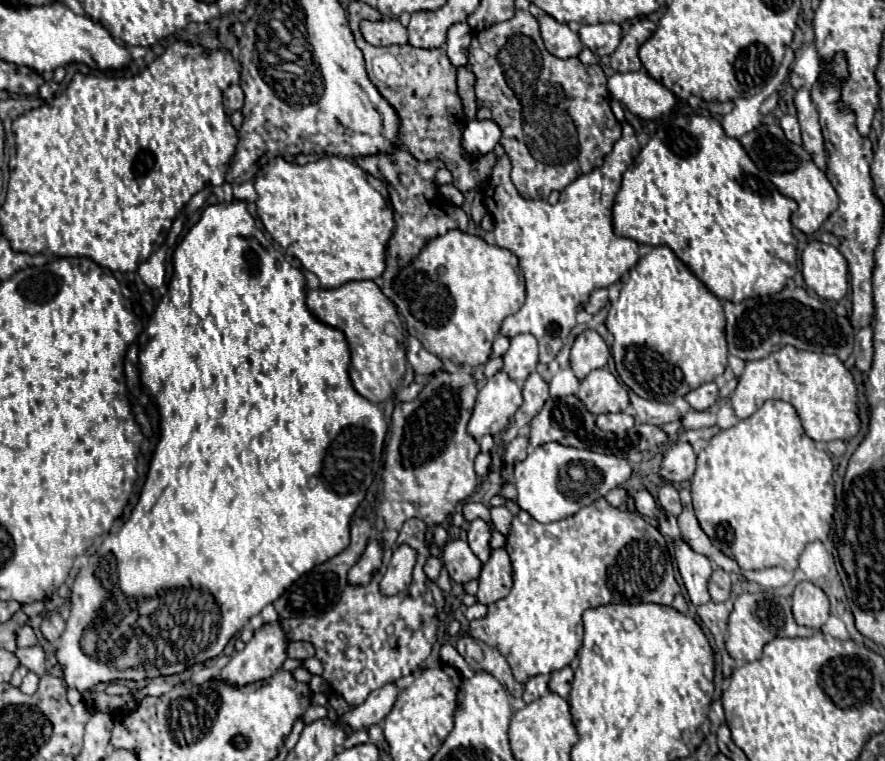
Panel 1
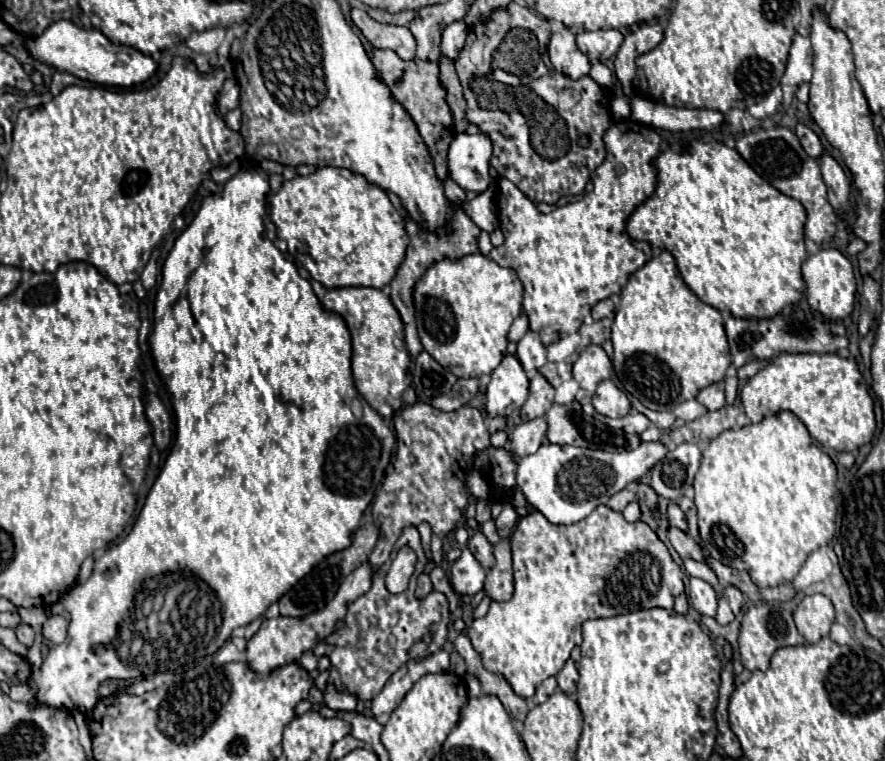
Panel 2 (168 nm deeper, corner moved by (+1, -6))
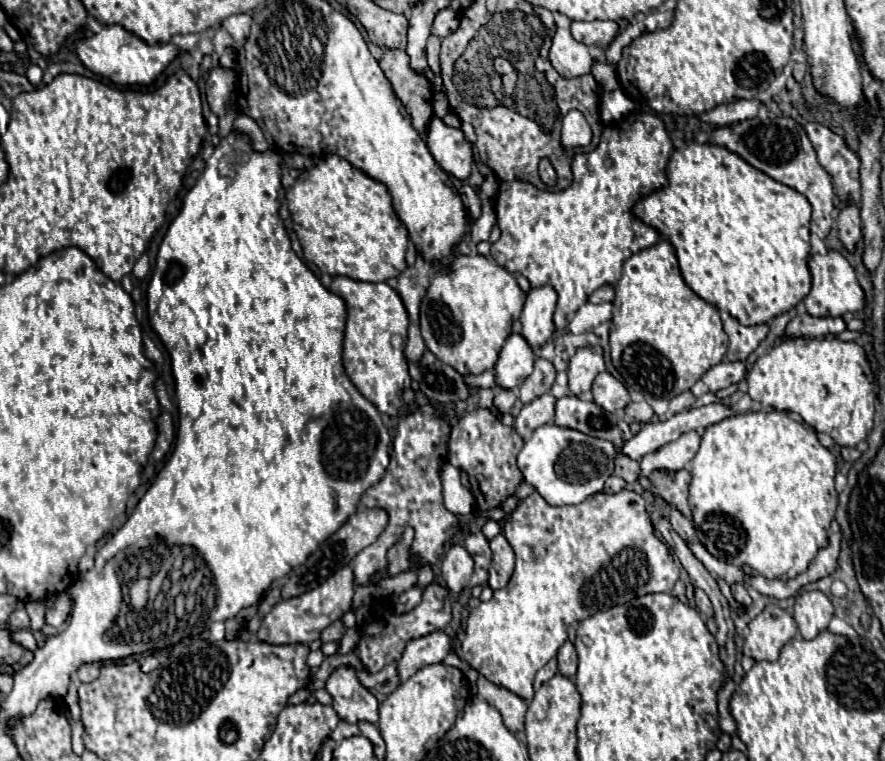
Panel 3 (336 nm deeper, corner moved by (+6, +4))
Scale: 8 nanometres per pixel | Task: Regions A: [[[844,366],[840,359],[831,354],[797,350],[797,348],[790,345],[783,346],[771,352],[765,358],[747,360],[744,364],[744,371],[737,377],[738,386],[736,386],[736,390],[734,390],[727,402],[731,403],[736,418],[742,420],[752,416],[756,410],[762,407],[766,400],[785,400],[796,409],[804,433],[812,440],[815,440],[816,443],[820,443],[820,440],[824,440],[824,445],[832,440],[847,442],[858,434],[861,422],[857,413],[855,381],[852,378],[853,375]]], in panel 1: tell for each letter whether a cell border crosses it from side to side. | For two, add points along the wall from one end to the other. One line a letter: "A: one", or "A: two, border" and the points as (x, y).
A: one

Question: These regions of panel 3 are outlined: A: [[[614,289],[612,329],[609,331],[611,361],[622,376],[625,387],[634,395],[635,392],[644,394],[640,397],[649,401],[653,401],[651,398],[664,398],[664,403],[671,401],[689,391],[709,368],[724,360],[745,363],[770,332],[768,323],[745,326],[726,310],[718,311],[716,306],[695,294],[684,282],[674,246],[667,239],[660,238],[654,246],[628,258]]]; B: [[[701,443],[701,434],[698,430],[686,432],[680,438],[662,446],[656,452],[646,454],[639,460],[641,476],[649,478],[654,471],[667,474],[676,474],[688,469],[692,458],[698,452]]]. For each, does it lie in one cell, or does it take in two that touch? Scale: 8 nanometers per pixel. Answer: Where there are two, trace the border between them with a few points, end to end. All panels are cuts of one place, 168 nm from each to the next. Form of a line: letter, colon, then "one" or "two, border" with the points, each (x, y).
A: two, border (719, 311), (722, 328), (728, 338), (724, 354), (725, 359)
B: one

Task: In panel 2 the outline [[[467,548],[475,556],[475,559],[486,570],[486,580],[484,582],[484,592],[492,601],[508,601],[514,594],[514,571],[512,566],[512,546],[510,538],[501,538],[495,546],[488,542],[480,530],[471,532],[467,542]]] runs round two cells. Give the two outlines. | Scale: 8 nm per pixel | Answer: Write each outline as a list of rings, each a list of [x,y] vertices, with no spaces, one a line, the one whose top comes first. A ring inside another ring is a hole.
[[[480,530],[471,532],[467,548],[486,571],[491,570],[491,567],[495,566],[494,546],[488,542],[488,539]]]
[[[501,538],[494,546],[495,566],[486,571],[484,592],[492,601],[508,601],[514,594],[514,571],[510,538]]]

